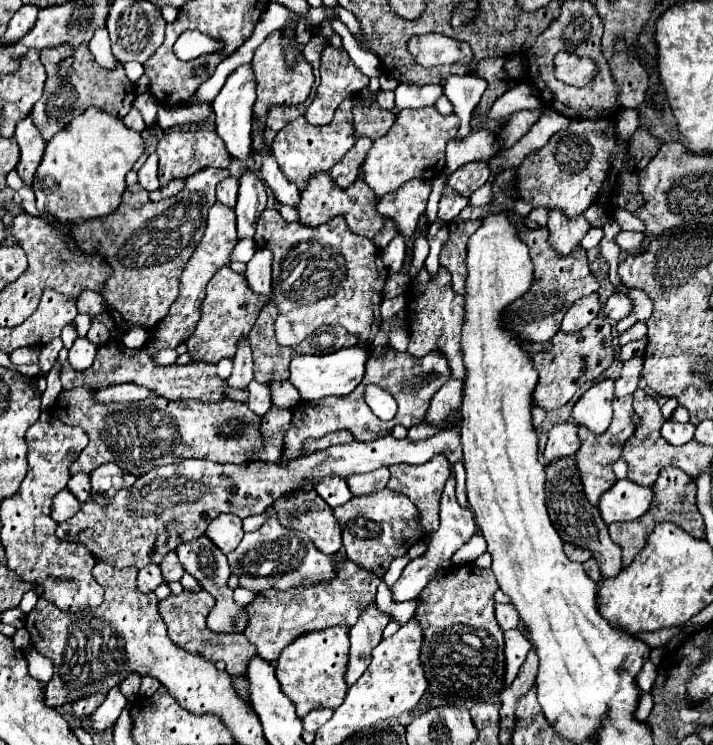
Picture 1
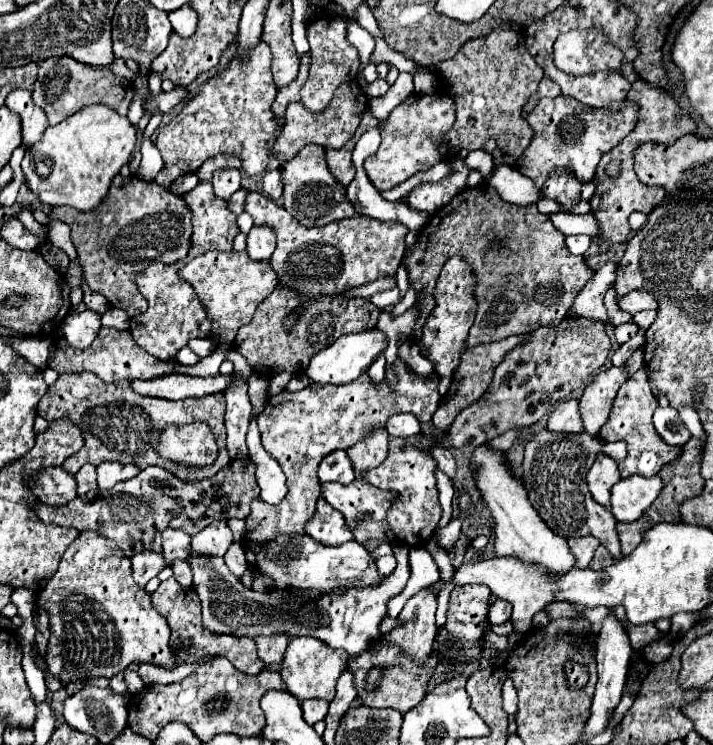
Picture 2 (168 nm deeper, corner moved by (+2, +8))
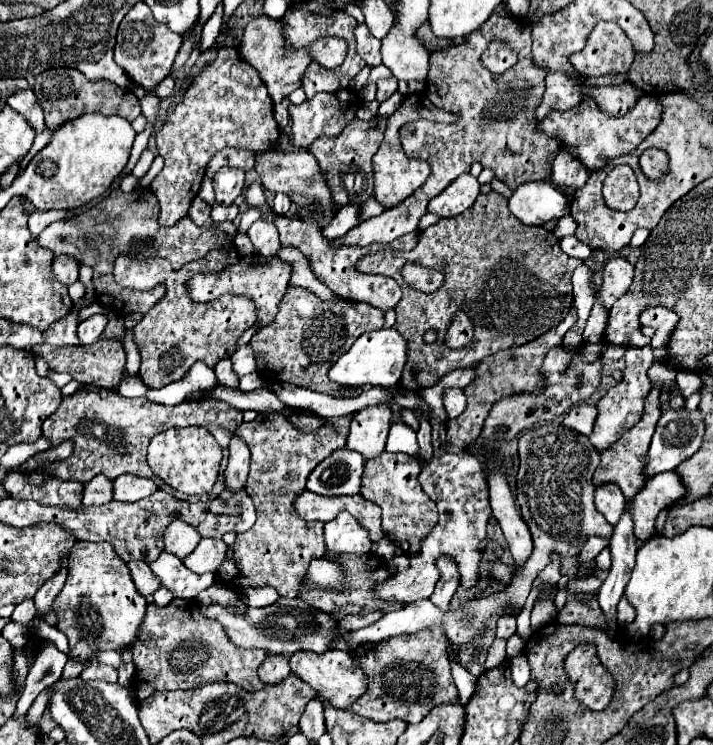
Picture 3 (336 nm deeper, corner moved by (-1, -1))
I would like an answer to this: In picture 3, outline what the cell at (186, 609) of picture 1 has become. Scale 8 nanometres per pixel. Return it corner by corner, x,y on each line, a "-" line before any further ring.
173,599
167,607
147,605
143,625
139,629
135,657
135,677
133,685
137,689
137,699
143,701
157,689
195,689
205,683
231,681
247,691
257,691
263,683
257,677
257,667
267,657
265,649
239,649
227,641
223,625
205,619
195,601

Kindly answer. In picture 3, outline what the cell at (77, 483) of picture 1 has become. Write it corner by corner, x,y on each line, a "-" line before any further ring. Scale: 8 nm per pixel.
97,475
85,485
83,505
105,505
109,501
113,501
113,481
111,479

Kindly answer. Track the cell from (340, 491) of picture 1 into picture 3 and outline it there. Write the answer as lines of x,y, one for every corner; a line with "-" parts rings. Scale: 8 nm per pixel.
337,449
307,477
307,491
317,495
355,495
363,477
363,457
351,449

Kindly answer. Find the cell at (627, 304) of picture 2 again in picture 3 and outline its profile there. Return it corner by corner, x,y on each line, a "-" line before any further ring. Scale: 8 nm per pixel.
649,307
641,313
641,325
649,325
656,331
650,344
652,348
663,347
665,341
669,341
671,337
671,329
675,329
677,323
679,315
665,307

